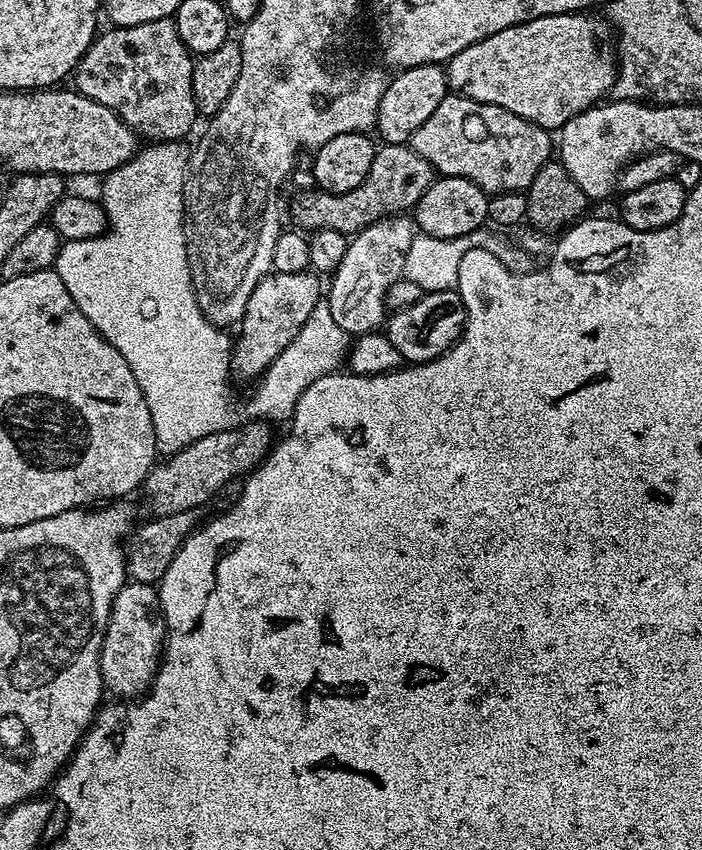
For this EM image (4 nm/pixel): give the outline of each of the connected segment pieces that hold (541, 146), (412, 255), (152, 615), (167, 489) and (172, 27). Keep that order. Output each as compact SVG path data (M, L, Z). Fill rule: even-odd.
M450 94L442 102L438 102L438 110L414 130L410 147L440 176L461 176L470 178L483 192L524 192L534 182L534 174L542 170L542 166L553 159L554 140L549 129L538 126L534 122L526 122L526 118L518 118L518 114L510 114L510 110L502 110L502 106L494 106L486 102L474 102L459 94Z
M488 230L471 232L469 236L459 236L458 238L450 238L449 240L417 234L410 242L410 250L404 259L403 279L410 282L418 282L418 286L422 286L422 290L425 293L453 291L458 282L458 262L462 262L462 254L466 254L466 250L470 250L471 248L485 248L487 252L498 257L510 271L517 274L529 271L529 253L516 246L507 248L498 237L491 236Z
M136 581L125 583L111 604L102 650L99 652L99 672L105 689L122 700L134 700L149 691L160 666L166 640L157 587Z
M244 422L227 432L206 434L206 438L198 438L198 442L157 463L145 476L142 485L149 513L165 516L191 508L203 509L203 504L211 496L218 495L231 482L232 476L247 477L274 447L272 432L267 427L271 428L264 422Z
M175 19L107 30L97 35L76 65L75 91L114 110L145 141L183 141L198 121L198 113L192 93L194 57L178 38Z

